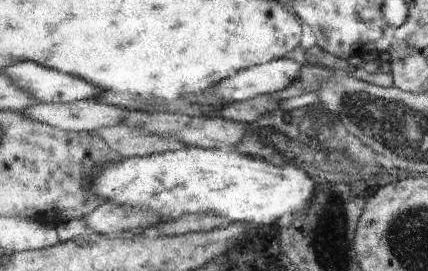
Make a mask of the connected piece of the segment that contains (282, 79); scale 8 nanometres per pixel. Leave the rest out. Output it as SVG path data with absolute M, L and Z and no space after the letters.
M287 57L267 62L263 65L253 66L251 69L244 69L240 74L221 81L211 93L215 97L222 97L225 102L247 101L260 95L270 95L272 92L280 92L288 88L299 76L300 69L305 65L302 58Z

